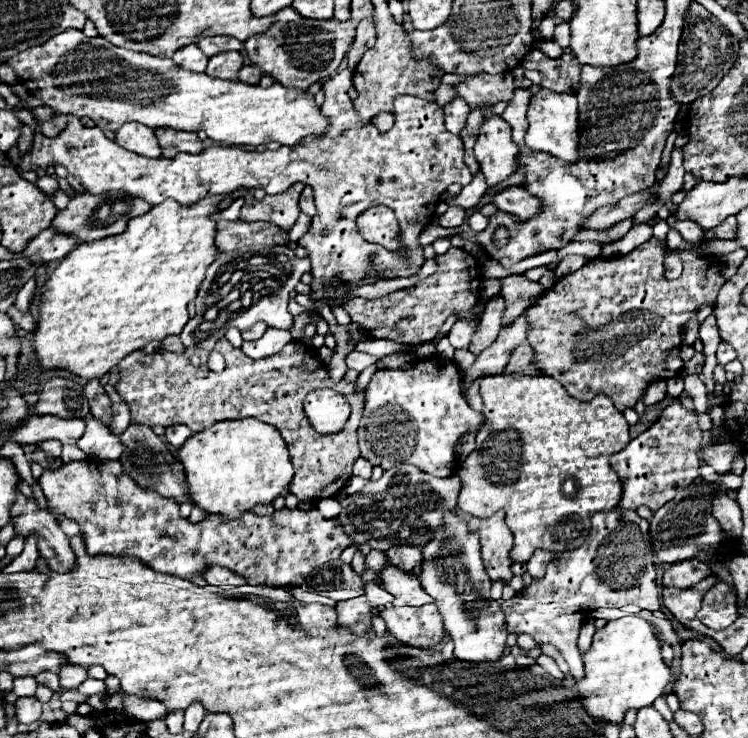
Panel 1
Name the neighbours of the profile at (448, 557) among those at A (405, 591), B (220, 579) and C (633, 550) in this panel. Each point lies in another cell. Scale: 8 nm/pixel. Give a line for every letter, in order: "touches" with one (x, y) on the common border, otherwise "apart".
A: touches (424, 589)
B: apart
C: touches (504, 615)

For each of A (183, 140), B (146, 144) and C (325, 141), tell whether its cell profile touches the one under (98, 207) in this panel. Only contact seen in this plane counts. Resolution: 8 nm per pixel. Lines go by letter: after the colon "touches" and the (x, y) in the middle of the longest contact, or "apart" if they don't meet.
A: apart
B: apart
C: touches (122, 191)

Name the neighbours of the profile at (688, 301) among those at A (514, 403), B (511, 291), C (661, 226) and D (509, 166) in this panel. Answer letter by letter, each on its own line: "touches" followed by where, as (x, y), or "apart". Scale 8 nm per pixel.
A: touches (583, 400)
B: touches (535, 301)
C: touches (658, 240)
D: apart

